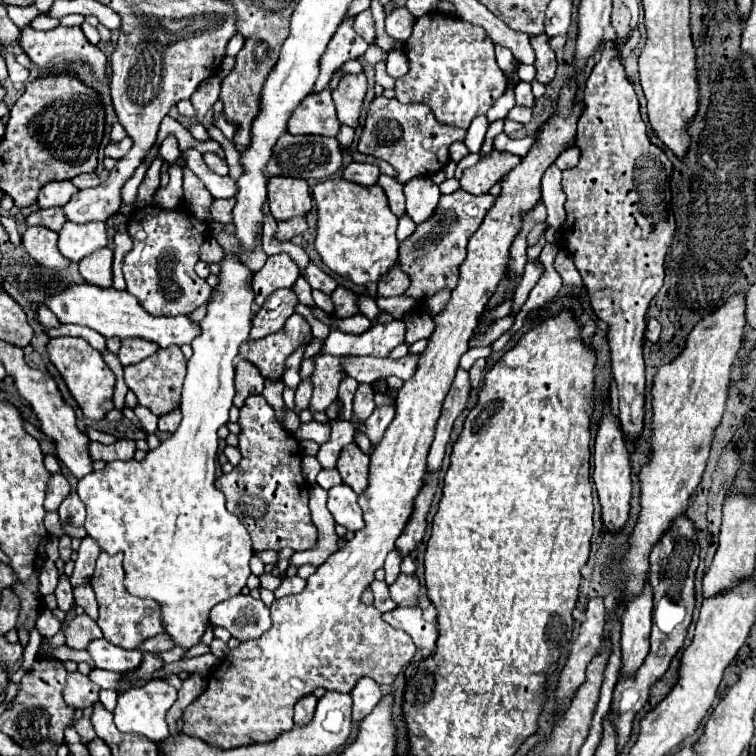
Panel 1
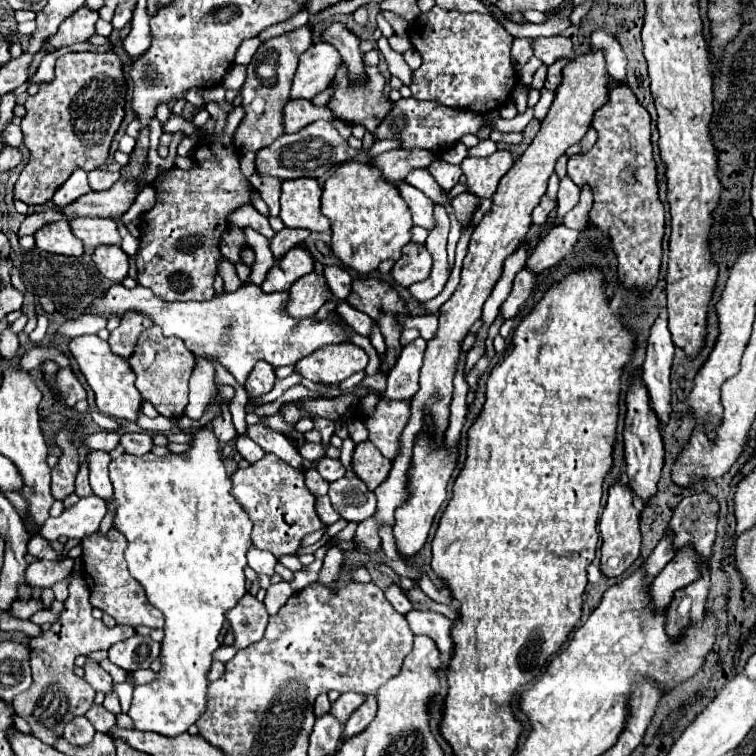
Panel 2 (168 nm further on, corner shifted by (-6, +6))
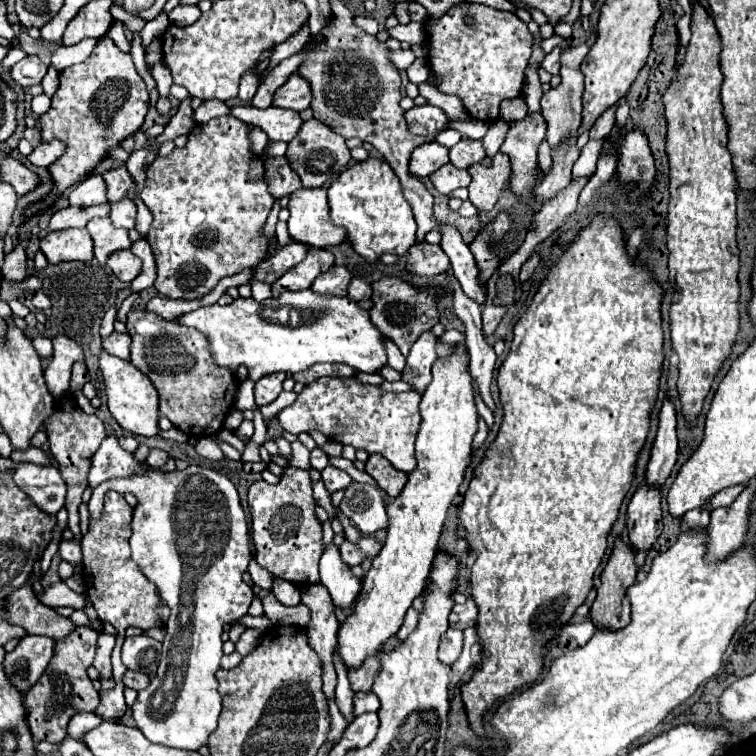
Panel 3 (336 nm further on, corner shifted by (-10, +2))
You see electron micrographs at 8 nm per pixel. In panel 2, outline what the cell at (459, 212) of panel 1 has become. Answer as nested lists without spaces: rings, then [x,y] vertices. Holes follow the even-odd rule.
[[[461,192],[451,200],[451,208],[453,208],[457,220],[461,222],[461,228],[467,228],[473,220],[475,210],[479,208],[479,198],[471,192]]]

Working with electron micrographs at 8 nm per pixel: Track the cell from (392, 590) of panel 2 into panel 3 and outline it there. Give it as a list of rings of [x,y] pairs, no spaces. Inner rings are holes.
[[[409,608],[409,610],[407,610],[407,616],[405,616],[405,620],[403,620],[403,626],[401,626],[399,632],[397,632],[397,640],[403,642],[403,640],[415,630],[415,624],[417,624],[417,610]]]

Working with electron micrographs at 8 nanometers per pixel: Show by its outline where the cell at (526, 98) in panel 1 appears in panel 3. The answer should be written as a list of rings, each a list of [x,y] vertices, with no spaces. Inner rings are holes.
[[[561,46],[553,48],[553,52],[551,52],[551,54],[547,54],[547,56],[545,56],[545,60],[543,60],[543,64],[541,64],[541,66],[543,66],[551,76],[559,74],[559,68],[561,68],[561,64],[559,64],[561,52],[563,52],[563,48],[561,48]]]

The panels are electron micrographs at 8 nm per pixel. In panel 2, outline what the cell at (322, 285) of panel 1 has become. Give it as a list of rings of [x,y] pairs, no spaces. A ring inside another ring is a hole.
[[[325,266],[325,280],[337,300],[345,300],[351,290],[351,276],[339,266]]]

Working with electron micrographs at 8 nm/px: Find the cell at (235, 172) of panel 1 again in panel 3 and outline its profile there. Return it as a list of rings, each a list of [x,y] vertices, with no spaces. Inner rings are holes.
[[[311,118],[303,122],[297,136],[289,142],[287,160],[291,168],[295,168],[295,172],[299,174],[305,188],[319,188],[319,186],[325,186],[325,182],[335,178],[341,170],[345,170],[351,164],[351,154],[343,136],[331,132],[331,128]]]

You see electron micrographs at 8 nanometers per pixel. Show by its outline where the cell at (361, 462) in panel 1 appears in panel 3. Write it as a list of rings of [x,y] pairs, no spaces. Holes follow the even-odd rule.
[[[379,454],[369,456],[369,460],[365,464],[365,472],[369,476],[373,476],[375,482],[379,484],[379,488],[385,490],[391,498],[399,496],[401,490],[403,490],[403,486],[407,484],[407,474],[401,472],[401,470],[397,470],[397,468],[393,468],[387,462],[387,458],[383,458]]]

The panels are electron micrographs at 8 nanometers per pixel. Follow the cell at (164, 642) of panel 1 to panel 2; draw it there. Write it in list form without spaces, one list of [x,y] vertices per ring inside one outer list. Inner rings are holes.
[[[77,578],[69,584],[69,598],[65,600],[65,610],[59,614],[57,624],[47,630],[39,638],[31,638],[29,646],[31,670],[33,670],[33,684],[29,690],[21,692],[13,702],[13,710],[17,716],[27,720],[31,726],[31,732],[35,738],[39,738],[45,744],[55,744],[63,736],[63,728],[69,720],[83,716],[95,698],[93,688],[83,680],[77,678],[73,668],[75,668],[75,658],[79,654],[89,654],[95,650],[107,650],[111,644],[127,640],[131,636],[151,636],[157,642],[163,642],[163,630],[151,630],[147,626],[115,626],[107,628],[103,622],[97,622],[91,616],[91,602],[89,602],[89,588],[83,578]]]

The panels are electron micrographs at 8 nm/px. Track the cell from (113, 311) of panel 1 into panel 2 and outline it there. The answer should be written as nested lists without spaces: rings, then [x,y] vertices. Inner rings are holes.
[[[113,284],[109,286],[109,290],[103,290],[83,310],[83,314],[97,314],[105,318],[123,318],[127,312],[143,314],[151,318],[165,336],[177,336],[185,340],[185,346],[195,356],[213,356],[215,360],[219,360],[243,386],[257,360],[265,360],[275,368],[289,364],[293,366],[297,364],[297,360],[305,358],[325,344],[345,342],[343,330],[331,326],[331,318],[317,324],[313,318],[291,320],[289,316],[281,314],[285,302],[287,292],[265,294],[255,284],[241,286],[231,294],[213,296],[205,302],[163,302],[149,288],[125,288],[123,284]]]

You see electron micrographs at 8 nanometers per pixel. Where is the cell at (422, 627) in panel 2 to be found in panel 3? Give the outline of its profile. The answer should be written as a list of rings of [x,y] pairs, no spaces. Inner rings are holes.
[[[449,628],[449,640],[443,638],[443,646],[439,646],[439,660],[445,664],[453,664],[463,648],[463,632],[457,628]]]

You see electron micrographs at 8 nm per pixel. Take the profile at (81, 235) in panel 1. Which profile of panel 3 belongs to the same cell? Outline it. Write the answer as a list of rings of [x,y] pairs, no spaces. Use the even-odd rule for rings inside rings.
[[[93,218],[87,224],[87,230],[95,244],[95,258],[99,264],[105,264],[107,258],[123,248],[131,248],[129,232],[123,228],[115,228],[109,218]]]

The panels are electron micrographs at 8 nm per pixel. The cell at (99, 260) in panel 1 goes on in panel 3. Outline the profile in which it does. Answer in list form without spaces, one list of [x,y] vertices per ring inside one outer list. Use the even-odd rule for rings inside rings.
[[[119,250],[113,252],[113,256],[107,260],[107,266],[115,272],[115,276],[121,282],[133,282],[141,272],[141,260],[131,250]]]

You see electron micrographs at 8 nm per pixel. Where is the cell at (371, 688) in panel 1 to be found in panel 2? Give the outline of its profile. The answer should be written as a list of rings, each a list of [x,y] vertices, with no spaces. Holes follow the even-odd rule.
[[[367,696],[365,702],[347,720],[347,724],[343,728],[343,738],[351,738],[351,736],[359,734],[375,718],[375,714],[377,714],[377,698]]]

